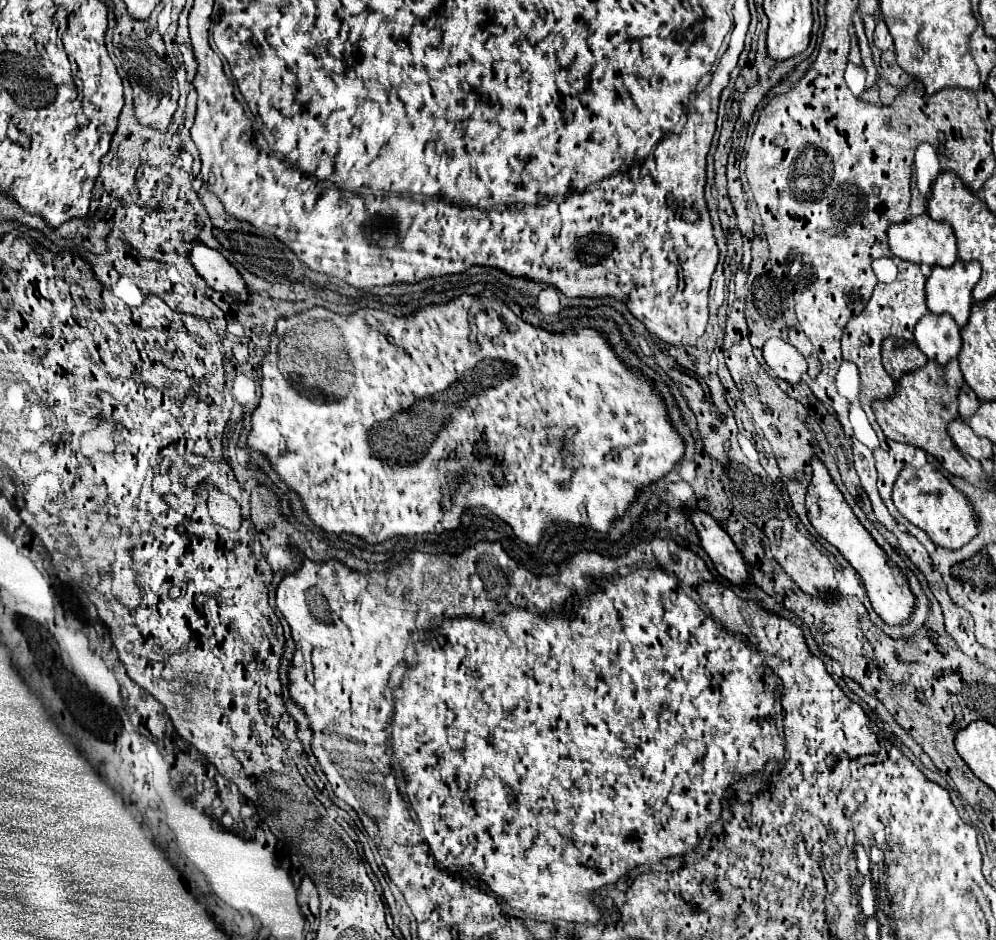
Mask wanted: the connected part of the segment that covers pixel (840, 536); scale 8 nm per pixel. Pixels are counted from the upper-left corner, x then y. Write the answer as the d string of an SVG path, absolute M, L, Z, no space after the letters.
M812 457L810 467L812 467L812 481L806 491L806 515L812 523L812 527L816 529L816 533L822 539L826 539L830 545L834 545L842 553L842 557L856 569L874 611L890 625L898 625L898 623L906 621L914 609L914 595L912 595L908 583L896 579L894 563L880 549L880 545L872 539L872 535L864 529L864 525L858 521L854 511L846 503L844 495L840 493L838 485L832 481L824 463L820 459Z

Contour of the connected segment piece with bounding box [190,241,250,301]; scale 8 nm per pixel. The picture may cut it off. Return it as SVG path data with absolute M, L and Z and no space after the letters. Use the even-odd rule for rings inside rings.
M196 241L190 251L190 261L200 273L200 277L216 291L228 293L236 301L248 301L250 293L242 275L232 267L232 263L218 251Z

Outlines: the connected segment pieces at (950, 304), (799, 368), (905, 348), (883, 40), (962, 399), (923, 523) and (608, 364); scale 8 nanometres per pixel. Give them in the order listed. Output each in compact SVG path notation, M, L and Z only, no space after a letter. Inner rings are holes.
M956 261L954 267L932 267L932 275L926 281L926 303L930 313L950 313L954 321L964 327L970 317L970 307L972 307L972 287L980 279L980 263L964 263Z
M770 339L764 345L764 359L768 367L788 383L802 381L802 375L806 373L806 359L802 353L782 339Z
M888 337L882 343L882 363L894 381L898 381L902 373L922 367L926 361L928 357L912 341Z
M880 21L874 29L874 47L878 47L880 51L892 49L892 37L888 33L888 27L884 25L884 21Z
M962 385L962 389L960 389L960 397L958 397L958 403L960 403L960 417L966 421L966 419L970 419L974 413L976 413L976 409L980 407L980 401L978 401L978 397L974 395L974 391L968 387L968 385Z
M930 463L920 469L908 465L894 483L892 501L902 517L916 527L922 527L922 531L944 549L962 549L978 535L978 515L972 503Z
M488 291L482 293L482 295L478 295L478 297L462 297L462 299L458 297L458 299L454 299L454 301L442 303L442 305L430 305L430 307L418 311L416 315L412 315L410 321L406 321L406 319L394 319L394 337L382 335L382 333L376 331L372 325L368 325L368 321L366 321L366 311L364 311L364 309L358 309L358 311L356 311L354 315L350 315L350 317L340 317L340 315L328 311L328 309L314 307L314 309L308 309L308 311L298 313L296 317L292 315L290 319L280 319L276 331L272 333L272 343L270 343L270 349L268 349L268 353L266 353L264 365L262 365L260 385L262 385L262 399L260 399L260 405L256 407L256 411L252 413L252 433L250 433L250 437L248 437L248 445L254 447L254 449L260 449L262 453L268 455L272 467L274 467L274 469L278 471L278 475L286 481L286 485L300 495L300 499L302 499L302 503L304 503L310 519L312 519L314 523L318 523L318 527L322 527L322 529L328 531L328 533L354 533L354 535L366 539L366 542L373 545L381 544L384 542L384 539L390 539L390 537L394 537L394 535L442 533L442 531L448 531L448 529L456 529L456 527L460 525L460 499L462 499L462 497L464 497L464 501L466 501L468 505L482 505L482 507L490 509L492 513L496 513L502 521L506 521L506 523L514 529L514 533L516 533L518 539L530 543L532 547L536 547L536 545L540 543L542 533L544 533L554 521L562 521L562 519L566 519L566 521L570 521L570 523L576 523L576 525L596 527L596 531L606 531L606 529L610 527L612 519L614 519L616 515L622 515L622 513L626 511L628 503L634 501L638 487L648 485L648 483L664 477L668 471L672 471L672 467L676 465L676 461L680 461L682 455L684 455L684 441L682 441L680 435L670 427L670 421L668 421L668 417L666 417L666 405L664 405L664 401L658 397L656 391L652 391L652 387L650 387L650 383L644 379L644 375L632 373L622 361L618 361L618 357L614 355L614 351L612 351L612 347L610 347L610 343L606 341L604 335L600 335L598 331L592 331L592 329L582 329L582 331L578 331L578 333L568 331L568 333L564 333L564 335L552 335L552 333L548 333L548 331L544 331L544 329L536 329L536 327L524 323L522 319L518 319L518 317L510 311L508 305L504 305L500 299L494 299L492 293L488 293ZM472 305L478 305L478 311L476 311L474 317L472 317L472 323L474 323L474 329L476 329L474 341L472 341L472 323L470 323L470 309L472 309ZM316 331L336 331L336 339L334 339L334 341L326 341L326 337L318 337ZM484 431L488 431L488 447L490 447L490 451L492 451L498 459L504 457L504 461L506 461L506 463L504 463L504 481L506 481L506 483L500 483L496 477L492 477L488 473L472 473L472 471L468 471L468 469L474 469L474 463L476 463L476 459L478 459L478 457L476 457L478 439L480 439L480 437L486 437ZM444 489L448 489L448 491L454 489L454 491L452 491L452 497L450 497L450 507L442 507L442 491L444 491Z

